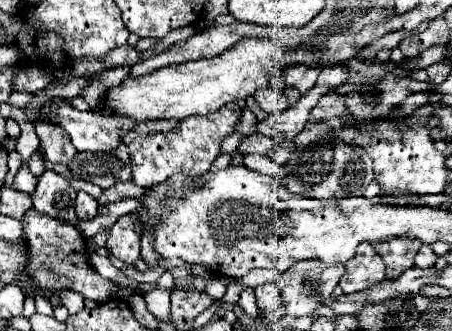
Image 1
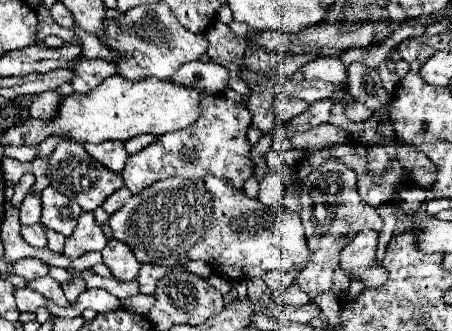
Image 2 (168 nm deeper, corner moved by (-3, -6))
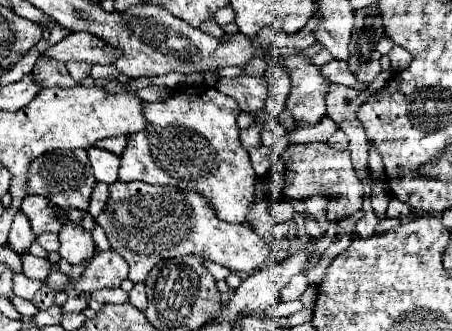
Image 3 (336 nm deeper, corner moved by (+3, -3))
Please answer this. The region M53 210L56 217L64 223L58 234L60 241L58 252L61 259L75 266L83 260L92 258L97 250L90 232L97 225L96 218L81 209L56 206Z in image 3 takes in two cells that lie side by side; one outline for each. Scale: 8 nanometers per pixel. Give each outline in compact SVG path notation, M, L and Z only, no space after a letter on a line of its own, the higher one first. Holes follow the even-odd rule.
M53 207L56 217L63 223L77 225L85 232L92 232L95 229L96 218L93 218L86 210L74 209L70 207Z
M64 223L64 227L59 231L58 239L60 241L58 252L61 259L65 259L72 266L92 258L97 251L90 232L85 232L77 225Z

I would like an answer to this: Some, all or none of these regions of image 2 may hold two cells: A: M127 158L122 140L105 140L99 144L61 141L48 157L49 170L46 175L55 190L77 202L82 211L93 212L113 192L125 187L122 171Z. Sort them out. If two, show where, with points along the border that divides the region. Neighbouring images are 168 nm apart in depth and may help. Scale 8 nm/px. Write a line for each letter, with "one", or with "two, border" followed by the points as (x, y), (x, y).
A: two, border (82, 144), (82, 147), (89, 155), (114, 171), (121, 173)

